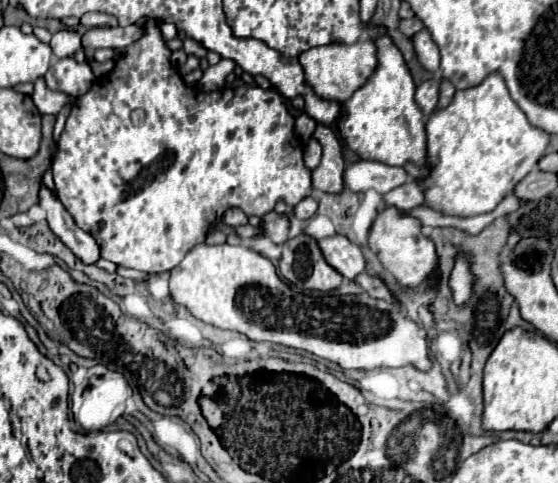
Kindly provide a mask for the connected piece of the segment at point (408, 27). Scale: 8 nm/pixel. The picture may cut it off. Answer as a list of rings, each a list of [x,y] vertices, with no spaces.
[[[413,17],[413,19],[401,19],[399,21],[399,31],[403,35],[407,35],[407,37],[413,37],[421,27],[423,27],[423,23],[417,17]]]

